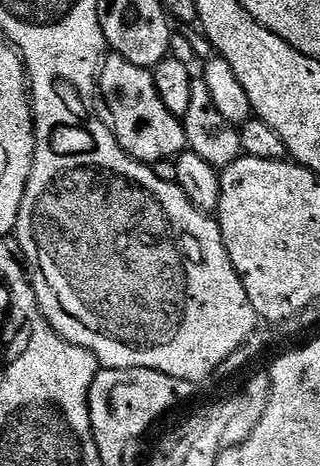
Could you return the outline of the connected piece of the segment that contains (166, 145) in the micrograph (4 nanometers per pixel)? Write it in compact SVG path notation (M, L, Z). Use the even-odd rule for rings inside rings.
M110 55L100 66L96 84L102 88L110 113L114 116L112 128L120 147L135 161L153 163L177 158L187 148L186 127L179 118L164 107L164 99L156 91L153 72L125 61L123 57Z

